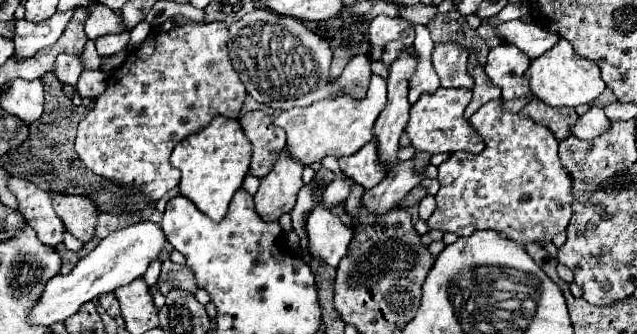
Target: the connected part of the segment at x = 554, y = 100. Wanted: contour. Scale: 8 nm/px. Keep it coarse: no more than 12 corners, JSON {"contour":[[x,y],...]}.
{"contour":[[566,39],[532,59],[532,95],[550,107],[592,103],[600,67]]}

